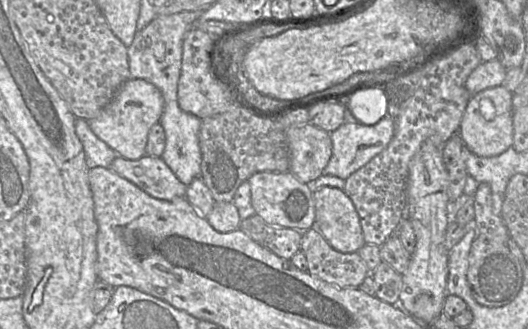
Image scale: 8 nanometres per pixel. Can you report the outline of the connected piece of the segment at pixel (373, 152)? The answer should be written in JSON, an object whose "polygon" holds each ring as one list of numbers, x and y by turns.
{"polygon":[[348,111,347,121,330,133,332,155,323,170,323,174,346,180,352,173,381,153,391,141,394,132,395,118,388,114,374,125,364,125,359,123]]}

